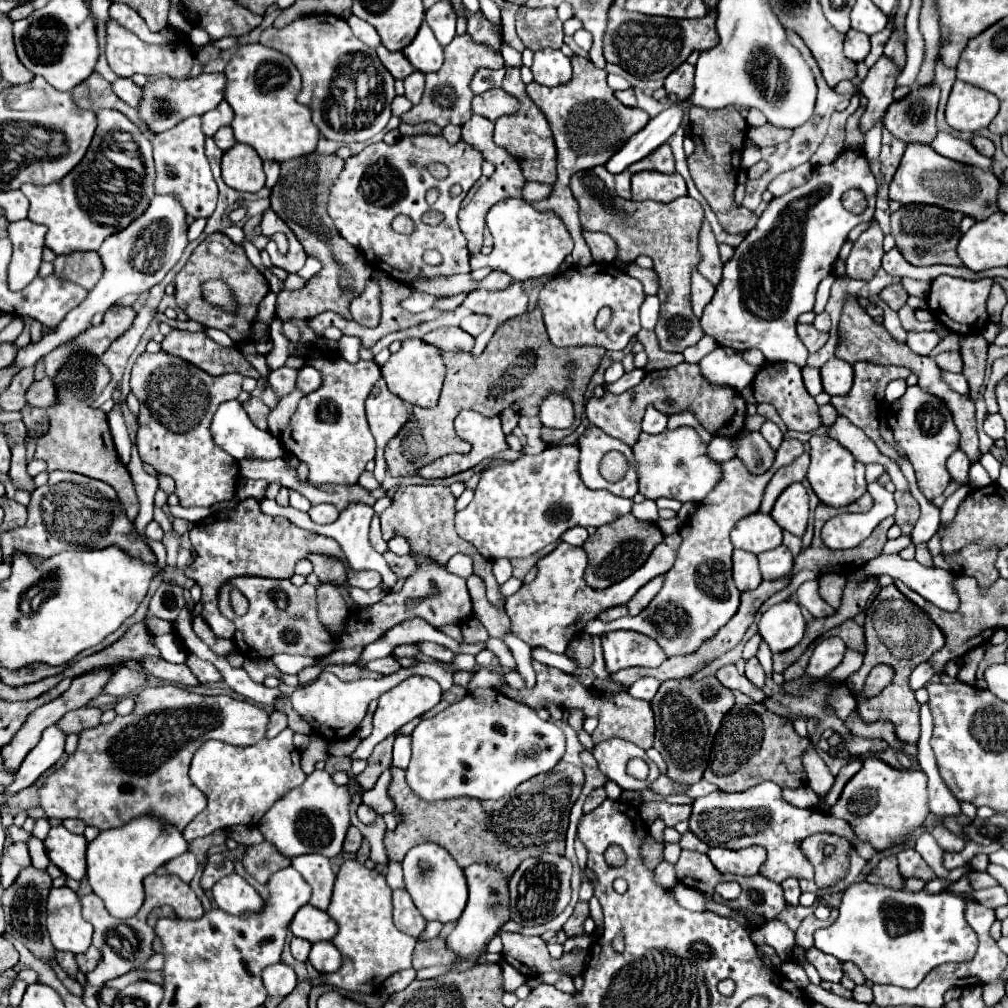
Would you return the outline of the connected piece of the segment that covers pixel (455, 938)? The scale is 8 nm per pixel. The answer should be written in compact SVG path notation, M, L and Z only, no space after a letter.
M469 865L463 869L465 879L467 879L467 887L469 887L469 901L467 907L463 911L463 915L459 917L453 933L447 937L447 947L451 951L455 951L459 957L463 957L467 963L479 961L481 955L479 951L483 949L483 945L495 935L499 933L501 925L509 919L509 889L507 889L507 879L493 867L489 865Z

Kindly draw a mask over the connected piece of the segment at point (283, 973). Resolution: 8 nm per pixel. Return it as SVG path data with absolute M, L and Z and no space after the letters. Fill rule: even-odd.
M275 963L263 971L263 983L269 997L287 997L297 985L297 975L293 967L285 963Z

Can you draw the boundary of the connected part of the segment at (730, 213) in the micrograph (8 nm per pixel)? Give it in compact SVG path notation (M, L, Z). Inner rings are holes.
M693 107L689 109L689 121L691 121L691 133L693 141L697 145L695 153L687 157L691 177L701 191L701 195L707 199L711 209L715 211L721 227L727 233L749 233L757 225L757 217L753 211L745 207L735 207L733 203L733 191L735 191L735 177L739 173L739 163L741 163L741 153L743 153L743 143L747 135L747 123L739 115L735 107L725 107L717 111L707 111Z

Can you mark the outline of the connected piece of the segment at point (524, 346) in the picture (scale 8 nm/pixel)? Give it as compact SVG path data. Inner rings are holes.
M539 307L499 325L479 357L471 353L441 353L447 373L439 403L433 409L413 407L409 423L405 423L403 431L399 431L399 435L387 443L385 461L389 473L393 477L413 475L417 469L435 461L437 457L471 451L471 445L463 441L453 427L453 421L461 409L471 409L493 417L511 405L519 407L531 403L533 417L539 413L539 405L545 395L549 391L557 391L567 393L575 403L575 411L581 413L583 393L605 353L607 349L603 347L573 347L573 357L565 357L565 349L549 343ZM569 365L575 365L573 371L569 371Z

